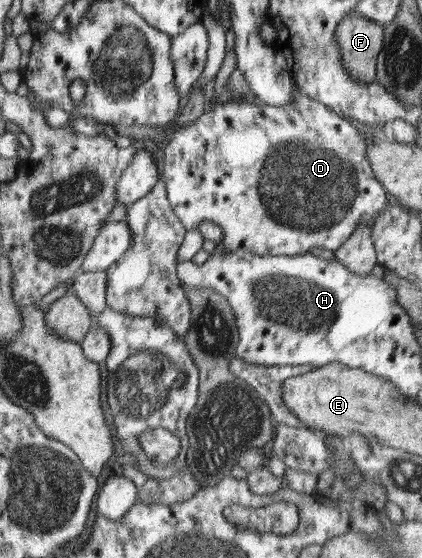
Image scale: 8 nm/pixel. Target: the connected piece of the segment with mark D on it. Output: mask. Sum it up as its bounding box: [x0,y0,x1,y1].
[161,83,388,256]

